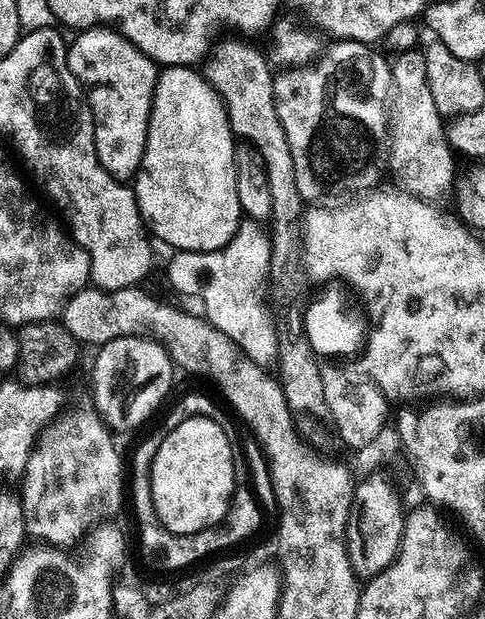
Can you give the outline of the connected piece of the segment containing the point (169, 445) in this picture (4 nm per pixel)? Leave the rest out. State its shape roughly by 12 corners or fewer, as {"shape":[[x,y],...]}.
{"shape":[[183,420],[150,465],[172,534],[223,520],[235,489],[229,434]]}

